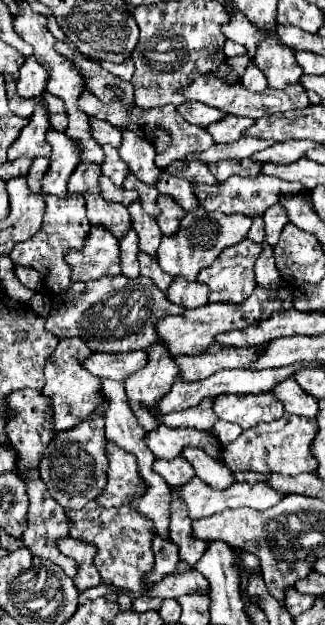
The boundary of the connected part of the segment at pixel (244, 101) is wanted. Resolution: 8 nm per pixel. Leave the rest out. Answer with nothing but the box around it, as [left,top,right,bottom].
[183,74,309,118]

